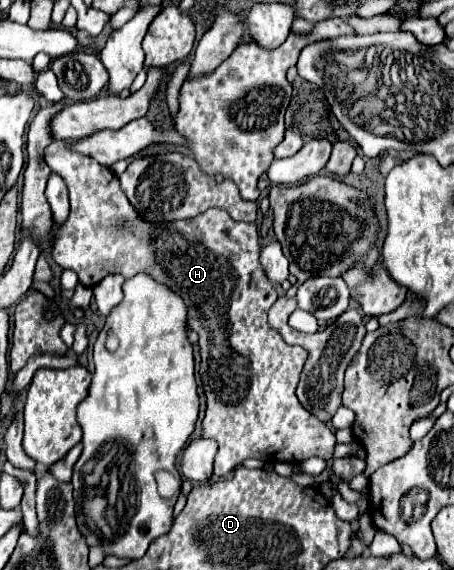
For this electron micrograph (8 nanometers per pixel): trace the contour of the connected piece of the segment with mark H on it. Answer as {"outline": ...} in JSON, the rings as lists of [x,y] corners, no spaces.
{"outline":[[[53,140],[45,148],[45,162],[65,180],[71,200],[69,220],[53,236],[53,260],[61,268],[73,270],[79,276],[79,282],[89,288],[99,284],[107,274],[133,278],[135,274],[145,272],[183,298],[187,306],[187,330],[197,332],[201,346],[199,374],[207,396],[203,436],[213,438],[219,444],[213,470],[215,478],[229,474],[245,458],[261,458],[271,464],[299,464],[311,456],[319,456],[329,462],[333,458],[335,434],[327,424],[309,414],[295,396],[301,364],[305,364],[305,350],[301,346],[285,344],[267,324],[267,310],[277,300],[277,292],[269,280],[265,280],[265,272],[259,264],[261,246],[257,226],[253,222],[235,222],[219,208],[211,208],[193,220],[147,222],[131,206],[127,196],[121,192],[119,178],[107,166],[101,166],[89,156],[67,150],[67,144],[67,140]]]}

